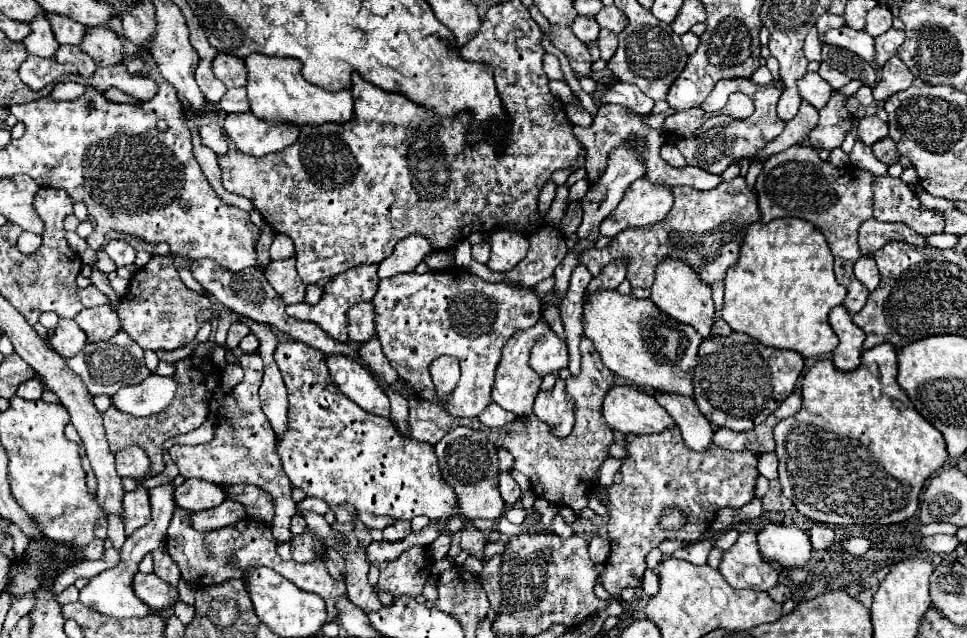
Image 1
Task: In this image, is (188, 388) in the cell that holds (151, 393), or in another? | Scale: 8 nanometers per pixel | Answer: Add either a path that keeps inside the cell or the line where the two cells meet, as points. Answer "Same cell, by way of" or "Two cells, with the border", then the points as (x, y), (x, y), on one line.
Two cells, with the border (113, 404), (119, 410), (128, 412), (133, 416), (147, 417), (158, 414), (171, 404), (177, 393), (178, 382), (177, 379), (174, 379), (174, 376)

